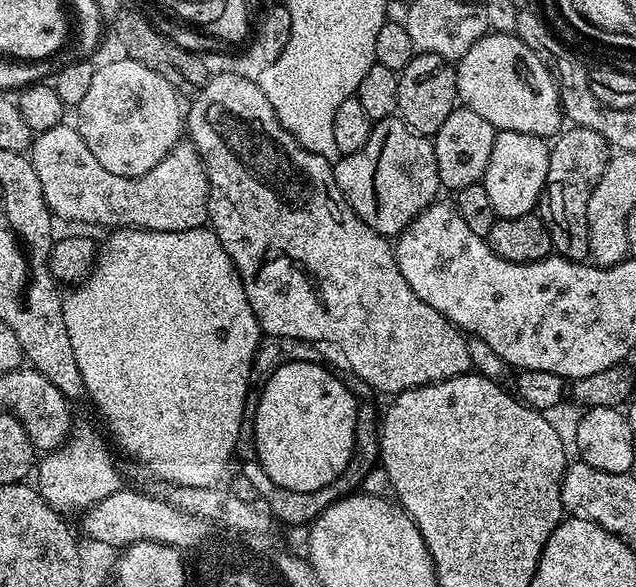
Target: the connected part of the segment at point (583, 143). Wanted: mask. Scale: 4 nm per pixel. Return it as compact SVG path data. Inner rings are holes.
M569 126L552 141L547 162L547 182L543 193L549 203L551 231L549 237L556 255L581 262L589 255L589 231L585 225L587 202L609 164L611 145L595 130ZM566 131L566 132L565 132ZM565 132L565 133L564 133ZM553 219L553 220L552 220Z

